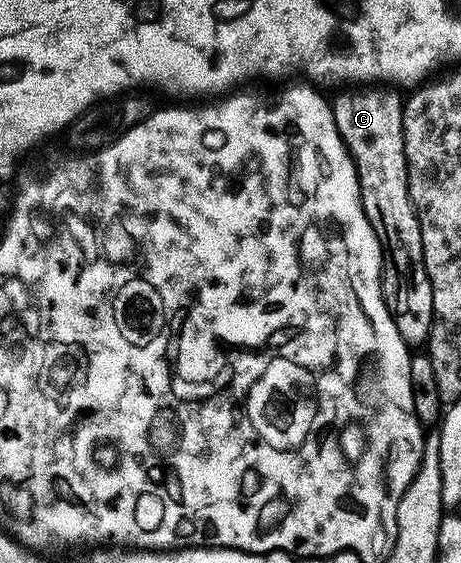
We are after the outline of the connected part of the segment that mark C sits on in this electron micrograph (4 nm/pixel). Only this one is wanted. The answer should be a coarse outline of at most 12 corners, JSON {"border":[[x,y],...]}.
{"border":[[333,96],[382,246],[382,295],[407,345],[434,320],[408,193],[404,99]]}

